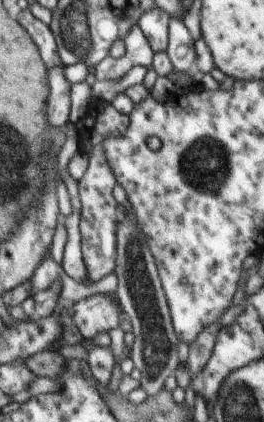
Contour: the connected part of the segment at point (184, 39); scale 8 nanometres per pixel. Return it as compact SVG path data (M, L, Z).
M176 18L170 20L169 42L166 52L176 72L193 72L196 69L195 41L182 20Z

